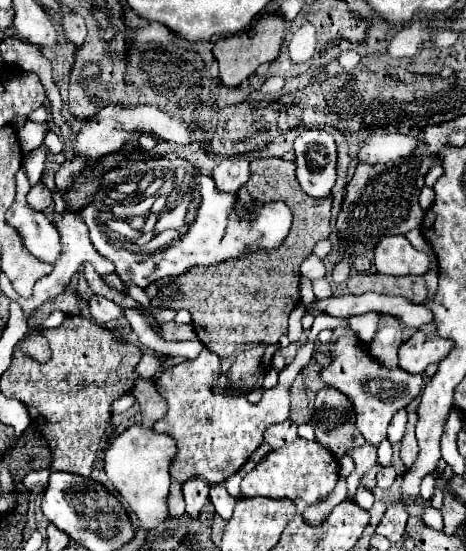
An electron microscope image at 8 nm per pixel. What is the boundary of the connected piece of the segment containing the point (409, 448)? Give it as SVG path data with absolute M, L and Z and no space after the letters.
M409 406L409 424L407 424L405 436L401 440L401 460L407 466L407 470L413 468L417 454L419 454L419 444L417 444L417 438L415 438L415 422L417 422L415 406Z

